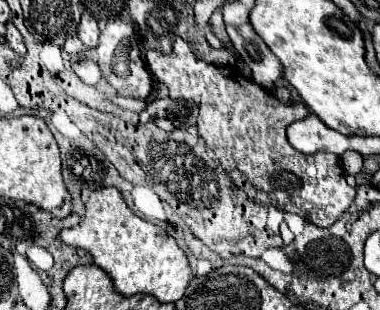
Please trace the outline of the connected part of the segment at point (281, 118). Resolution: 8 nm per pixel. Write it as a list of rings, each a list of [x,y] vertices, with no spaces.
[[[182,37],[174,39],[172,51],[168,55],[164,55],[158,49],[148,49],[146,61],[148,61],[148,69],[152,71],[152,75],[160,83],[166,85],[168,95],[172,99],[188,99],[198,105],[198,109],[200,109],[198,131],[204,137],[208,149],[212,149],[218,159],[222,159],[226,163],[234,163],[240,171],[244,171],[248,175],[248,179],[256,185],[256,189],[268,195],[270,205],[274,205],[282,211],[288,211],[288,213],[296,213],[318,227],[330,227],[350,207],[350,203],[356,197],[356,189],[348,187],[340,159],[330,153],[314,153],[314,155],[298,153],[286,139],[286,127],[290,123],[310,115],[306,105],[302,105],[302,103],[284,105],[274,95],[270,95],[266,89],[262,89],[260,85],[252,83],[250,79],[244,79],[244,75],[236,67],[226,67],[226,65],[218,67],[218,65],[198,59],[192,53],[190,45],[186,41],[182,41]]]

